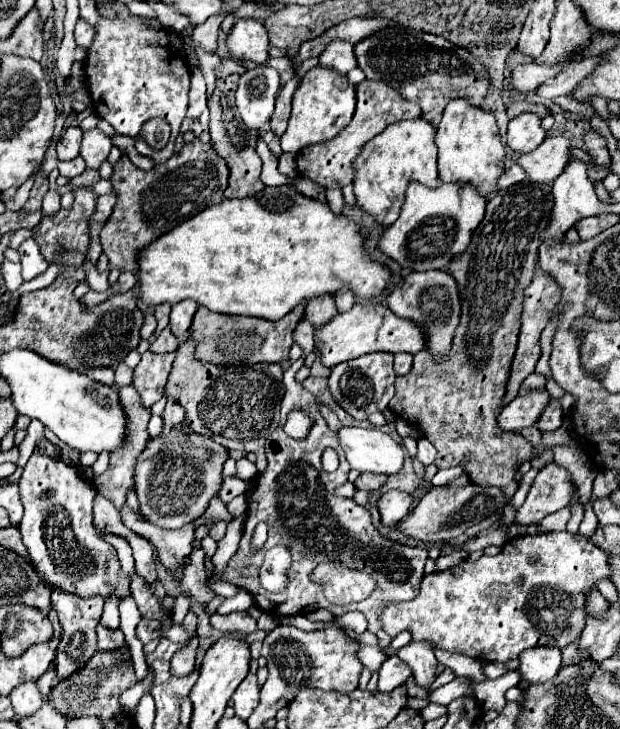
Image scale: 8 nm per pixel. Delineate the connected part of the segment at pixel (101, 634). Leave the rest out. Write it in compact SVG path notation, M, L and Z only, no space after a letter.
M99 623L96 629L97 634L97 648L103 651L120 650L122 652L121 660L130 661L129 648L125 641L124 634L120 629L106 630L102 624Z

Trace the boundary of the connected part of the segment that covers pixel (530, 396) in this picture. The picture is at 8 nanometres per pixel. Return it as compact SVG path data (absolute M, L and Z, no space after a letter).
M544 388L524 392L516 396L508 406L504 406L504 410L498 416L498 424L502 430L510 432L530 428L540 420L548 404L550 404L550 394Z

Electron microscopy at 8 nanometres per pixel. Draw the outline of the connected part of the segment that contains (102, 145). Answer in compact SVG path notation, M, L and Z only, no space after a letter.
M98 128L86 130L82 136L82 146L80 146L80 156L86 160L88 168L98 168L106 158L112 148L110 136L100 132Z

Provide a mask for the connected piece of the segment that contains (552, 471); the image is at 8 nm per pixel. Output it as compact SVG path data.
M554 462L548 464L534 478L526 502L516 512L514 524L530 526L540 522L544 516L566 508L570 504L572 492L574 484L570 474Z

